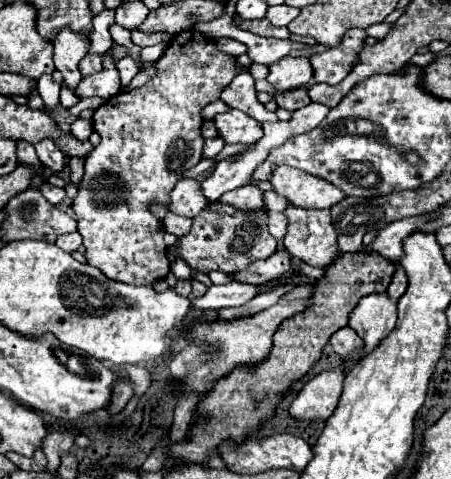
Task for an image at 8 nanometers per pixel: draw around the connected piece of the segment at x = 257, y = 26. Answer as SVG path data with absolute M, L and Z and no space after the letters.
M235 18L235 22L237 22L243 30L251 30L253 34L259 34L259 36L289 38L289 34L291 34L287 28L277 28L277 26L273 26L267 18L261 18L261 20L239 20L239 18Z

